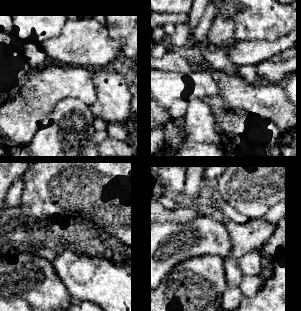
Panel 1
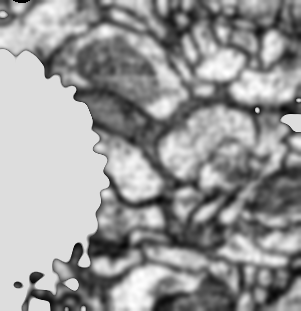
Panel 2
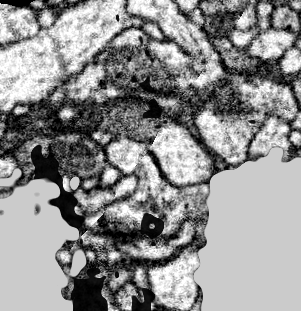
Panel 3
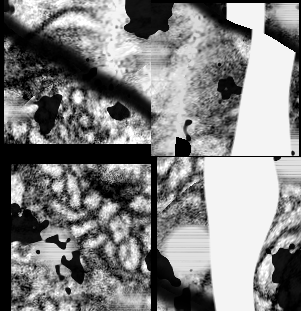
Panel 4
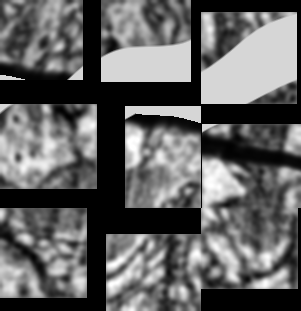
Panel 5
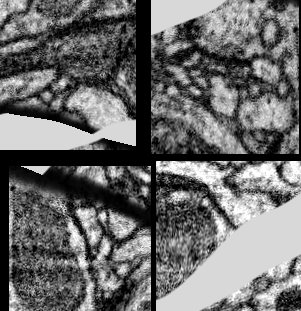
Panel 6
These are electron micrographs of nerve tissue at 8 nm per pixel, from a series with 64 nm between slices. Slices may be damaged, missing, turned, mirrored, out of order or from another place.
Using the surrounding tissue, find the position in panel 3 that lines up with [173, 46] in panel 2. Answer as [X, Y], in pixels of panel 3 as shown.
[200, 52]

